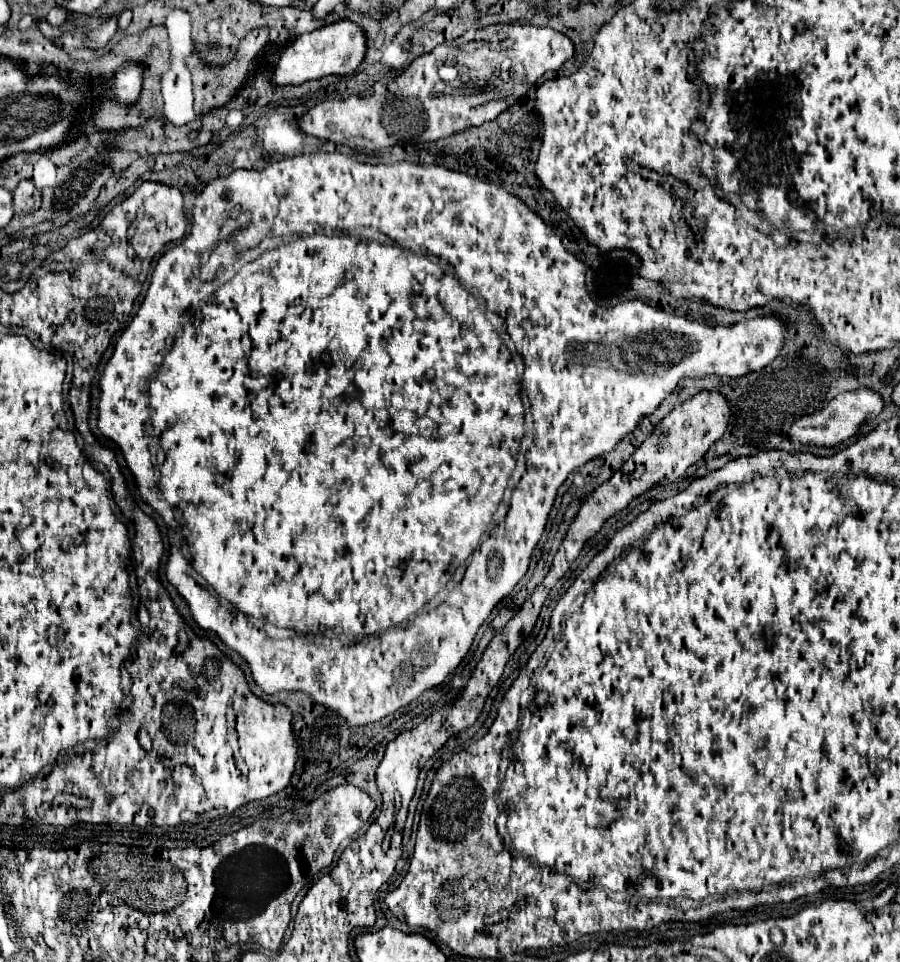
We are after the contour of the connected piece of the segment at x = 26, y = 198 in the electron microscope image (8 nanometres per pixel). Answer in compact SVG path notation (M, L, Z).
M22 180L12 194L16 214L32 214L40 208L40 192L34 188L32 180Z

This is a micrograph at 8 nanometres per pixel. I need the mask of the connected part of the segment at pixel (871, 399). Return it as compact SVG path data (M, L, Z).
M858 388L854 392L844 392L838 394L826 408L800 418L796 424L792 424L790 428L790 438L794 442L794 446L800 444L816 444L816 446L836 446L848 438L852 438L860 426L864 426L866 420L874 420L880 412L884 410L884 400L880 394L876 394L870 388Z

